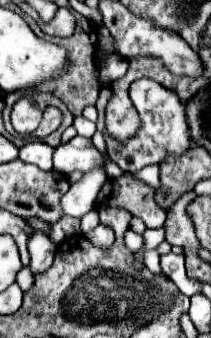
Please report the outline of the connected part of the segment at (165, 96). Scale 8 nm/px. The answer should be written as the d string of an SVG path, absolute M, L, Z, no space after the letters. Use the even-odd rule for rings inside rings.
M140 78L134 84L130 84L130 98L134 100L134 106L136 106L136 110L138 110L138 114L142 118L142 128L126 144L116 142L106 132L104 110L106 110L106 104L110 100L110 96L112 96L110 88L100 90L100 96L98 96L98 102L96 102L96 108L98 108L96 126L98 126L98 132L102 132L104 138L106 138L108 158L112 162L116 162L122 168L122 172L132 172L134 174L134 172L142 170L148 164L160 164L166 156L184 154L190 148L190 132L188 132L188 122L186 122L186 100L180 100L176 96L176 92L172 92L172 90L168 90L168 88L160 86L154 80L148 80L148 78Z

